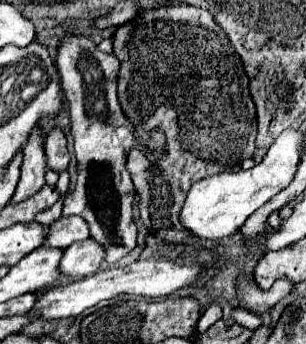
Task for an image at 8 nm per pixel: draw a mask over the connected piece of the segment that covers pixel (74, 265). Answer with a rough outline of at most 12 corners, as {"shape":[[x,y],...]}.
{"shape":[[89,237],[67,247],[63,275],[85,279],[99,271],[105,247]]}

